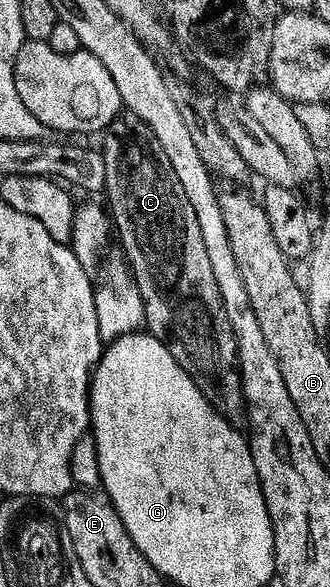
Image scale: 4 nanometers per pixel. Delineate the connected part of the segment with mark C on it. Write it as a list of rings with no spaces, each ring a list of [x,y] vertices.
[[[130,113],[120,114],[119,118],[111,124],[109,135],[112,135],[119,143],[102,144],[101,147],[103,153],[103,169],[105,172],[105,200],[107,199],[108,203],[106,203],[106,206],[109,208],[110,218],[113,220],[117,239],[123,242],[123,251],[127,254],[125,256],[125,262],[131,268],[132,275],[135,276],[135,284],[139,286],[143,303],[147,307],[146,330],[167,346],[169,353],[173,353],[173,357],[181,365],[181,369],[185,369],[193,377],[197,390],[213,404],[219,414],[228,417],[236,417],[235,415],[242,416],[245,411],[245,404],[243,401],[243,374],[239,372],[237,337],[233,333],[233,325],[229,325],[229,317],[225,313],[225,305],[221,301],[221,289],[217,289],[217,277],[213,277],[213,264],[209,262],[209,253],[205,249],[205,241],[201,241],[201,221],[197,221],[197,213],[193,209],[193,205],[189,201],[185,189],[177,181],[177,177],[173,173],[173,169],[169,165],[169,161],[165,157],[161,145],[155,140],[153,133],[149,129],[149,125],[145,125],[145,121],[141,121],[136,115]]]

